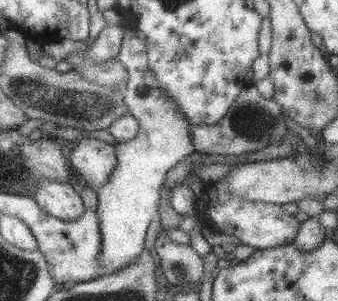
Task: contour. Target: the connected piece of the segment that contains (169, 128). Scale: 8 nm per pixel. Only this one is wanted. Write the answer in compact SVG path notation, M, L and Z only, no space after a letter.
M125 25L125 39L122 44L122 51L118 58L127 71L129 71L129 81L124 90L127 105L131 107L133 114L140 123L140 130L131 141L125 143L116 143L118 151L118 166L115 168L114 175L105 183L98 191L98 214L101 220L103 234L103 251L101 255L101 275L113 274L121 269L131 265L140 257L145 249L145 239L147 239L147 229L159 215L159 203L161 203L161 191L164 188L165 181L169 171L181 163L187 155L197 151L193 139L193 123L179 109L179 103L167 95L167 91L163 91L163 87L159 85L159 79L155 77L155 71L149 68L148 46L145 39L140 39L135 33L135 29L129 25Z

